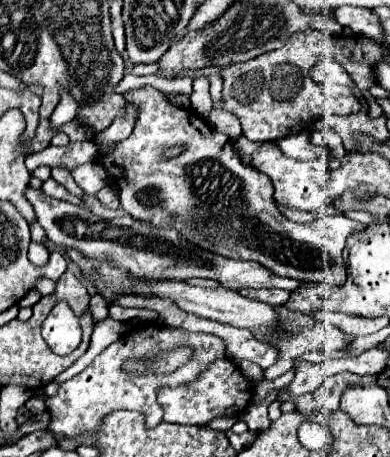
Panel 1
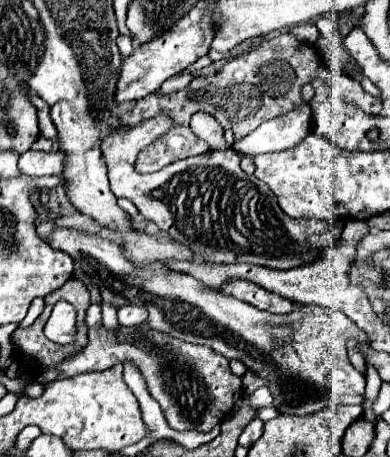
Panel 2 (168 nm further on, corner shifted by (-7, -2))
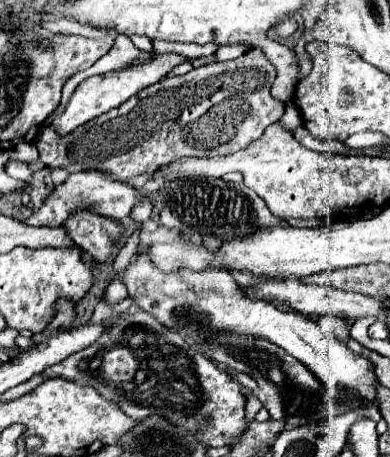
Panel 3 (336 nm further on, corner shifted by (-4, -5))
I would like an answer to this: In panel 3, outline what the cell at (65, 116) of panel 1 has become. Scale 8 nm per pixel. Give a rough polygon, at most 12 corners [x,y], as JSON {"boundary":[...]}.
{"boundary":[[22,141],[9,150],[10,159],[31,163],[39,158],[34,143]]}

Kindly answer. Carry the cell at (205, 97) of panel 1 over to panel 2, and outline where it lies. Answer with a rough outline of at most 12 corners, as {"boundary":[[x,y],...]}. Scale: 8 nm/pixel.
{"boundary":[[195,113],[191,131],[209,149],[231,147],[213,115]]}

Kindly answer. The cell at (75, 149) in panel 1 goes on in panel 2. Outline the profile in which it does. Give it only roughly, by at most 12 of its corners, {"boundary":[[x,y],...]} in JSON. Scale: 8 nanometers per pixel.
{"boundary":[[27,151],[19,169],[29,177],[61,175],[61,151]]}

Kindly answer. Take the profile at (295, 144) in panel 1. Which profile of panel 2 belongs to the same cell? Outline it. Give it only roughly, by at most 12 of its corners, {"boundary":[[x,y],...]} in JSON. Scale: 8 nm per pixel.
{"boundary":[[311,109],[265,121],[233,143],[243,155],[285,151],[311,131]]}

